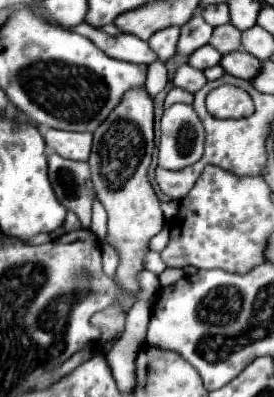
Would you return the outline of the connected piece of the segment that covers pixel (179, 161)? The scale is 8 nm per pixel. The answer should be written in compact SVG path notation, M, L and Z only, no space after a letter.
M175 104L163 112L159 166L165 170L183 170L203 154L203 124L193 106Z

